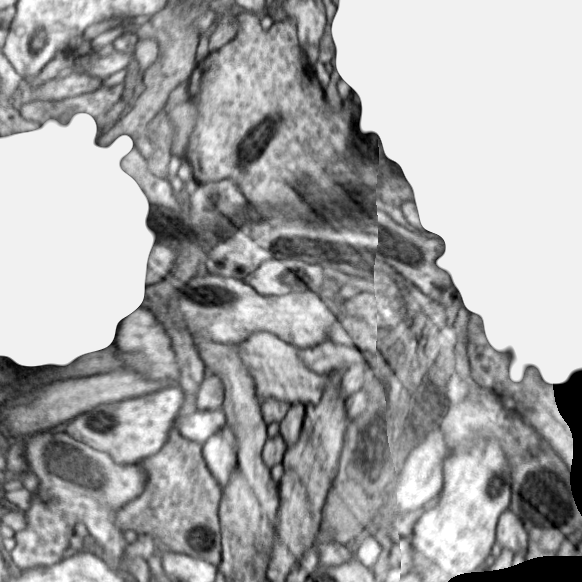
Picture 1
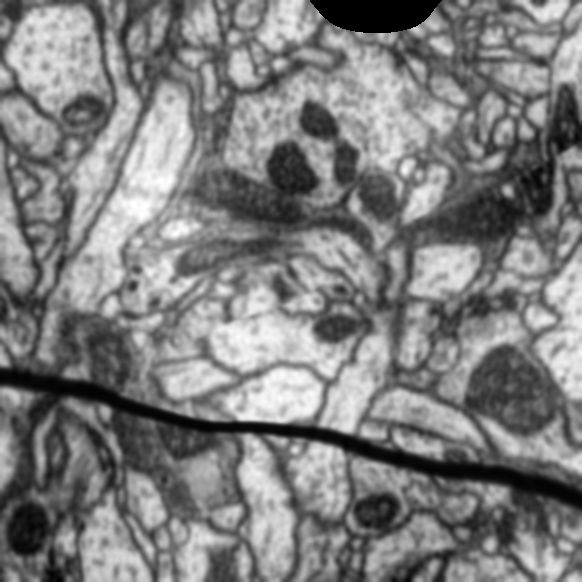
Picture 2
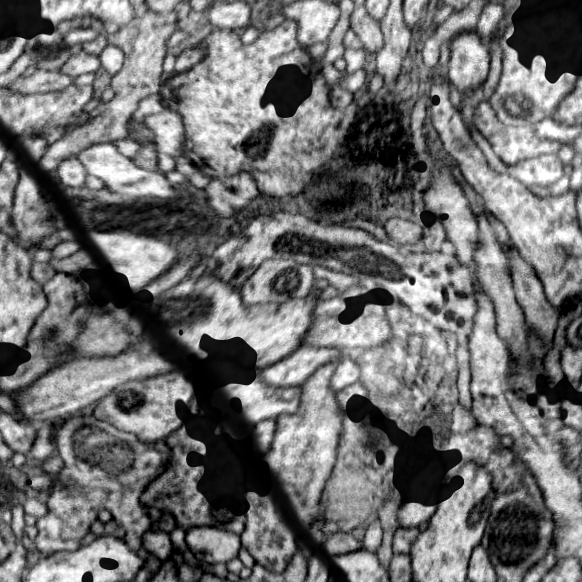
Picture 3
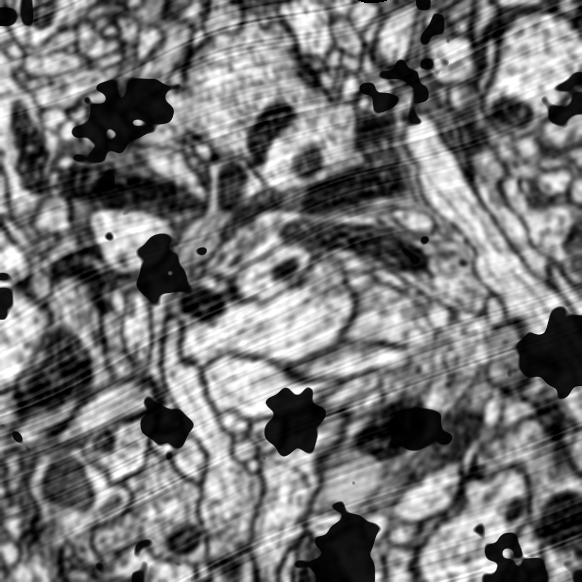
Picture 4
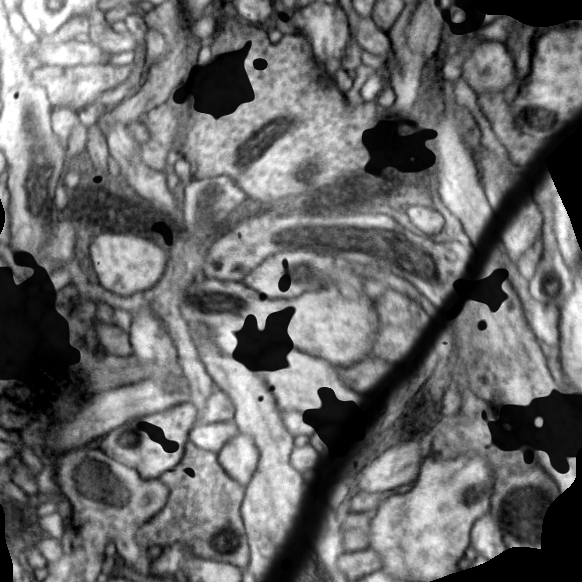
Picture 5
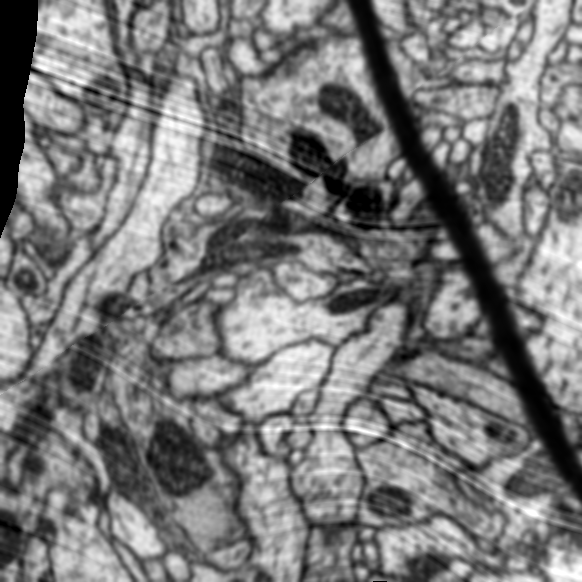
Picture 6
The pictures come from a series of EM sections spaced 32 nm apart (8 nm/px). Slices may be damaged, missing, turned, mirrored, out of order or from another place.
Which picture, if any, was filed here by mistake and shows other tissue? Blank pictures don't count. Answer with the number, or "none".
none

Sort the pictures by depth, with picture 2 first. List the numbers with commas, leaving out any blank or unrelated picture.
2, 6, 4, 5, 1, 3

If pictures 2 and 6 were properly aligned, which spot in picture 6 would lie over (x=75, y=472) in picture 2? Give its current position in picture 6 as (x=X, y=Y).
(x=53, y=488)

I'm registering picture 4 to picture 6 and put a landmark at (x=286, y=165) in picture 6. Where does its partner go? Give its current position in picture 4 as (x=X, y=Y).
(x=329, y=172)

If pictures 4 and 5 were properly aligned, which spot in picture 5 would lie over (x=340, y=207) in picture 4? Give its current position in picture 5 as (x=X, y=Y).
(x=350, y=208)

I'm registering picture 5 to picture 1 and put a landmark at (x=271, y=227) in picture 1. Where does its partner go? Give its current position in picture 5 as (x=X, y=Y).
(x=271, y=218)

